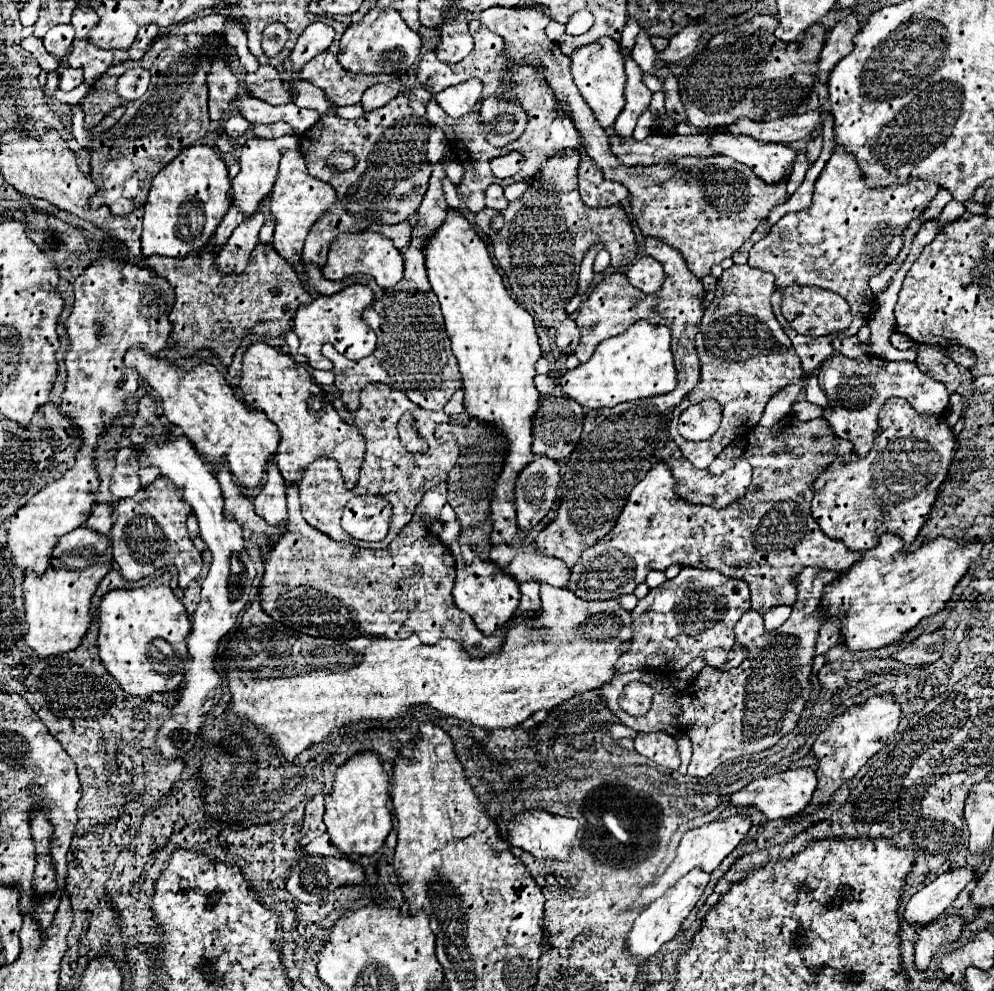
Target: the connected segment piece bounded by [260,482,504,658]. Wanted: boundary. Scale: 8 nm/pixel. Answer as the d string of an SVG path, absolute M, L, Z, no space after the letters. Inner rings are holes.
M440 482L432 490L428 490L422 498L420 508L414 512L414 518L400 534L390 542L388 548L382 550L366 550L356 548L354 544L340 544L322 534L320 530L308 526L308 522L300 514L300 498L298 488L292 484L286 488L288 496L288 532L278 540L278 544L264 554L264 580L260 586L262 608L284 626L290 626L296 632L308 636L322 638L358 638L358 636L386 636L386 638L408 638L418 634L424 644L436 644L442 638L450 638L458 642L470 658L486 658L498 654L502 648L504 636L484 636L476 630L476 624L468 614L456 610L452 602L452 582L456 578L454 556L448 546L440 542L440 538L420 526L420 518L440 518L440 510L446 504L446 484Z

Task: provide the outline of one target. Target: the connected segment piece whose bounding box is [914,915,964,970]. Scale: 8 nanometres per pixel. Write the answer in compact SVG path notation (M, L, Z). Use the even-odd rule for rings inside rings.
M950 915L940 920L934 920L930 924L924 924L918 928L918 940L914 942L916 950L916 966L920 970L926 970L930 966L932 956L936 950L940 950L942 944L948 944L956 940L963 931L964 920L959 916Z

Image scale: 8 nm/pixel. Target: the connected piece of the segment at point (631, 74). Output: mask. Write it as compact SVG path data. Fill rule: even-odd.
M626 56L626 76L628 76L626 106L618 118L638 118L644 110L648 110L652 92L644 86L644 82L642 82L644 74L632 56Z

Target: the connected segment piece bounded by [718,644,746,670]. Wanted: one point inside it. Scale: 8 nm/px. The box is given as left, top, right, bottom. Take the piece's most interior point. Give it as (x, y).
(737, 654)

